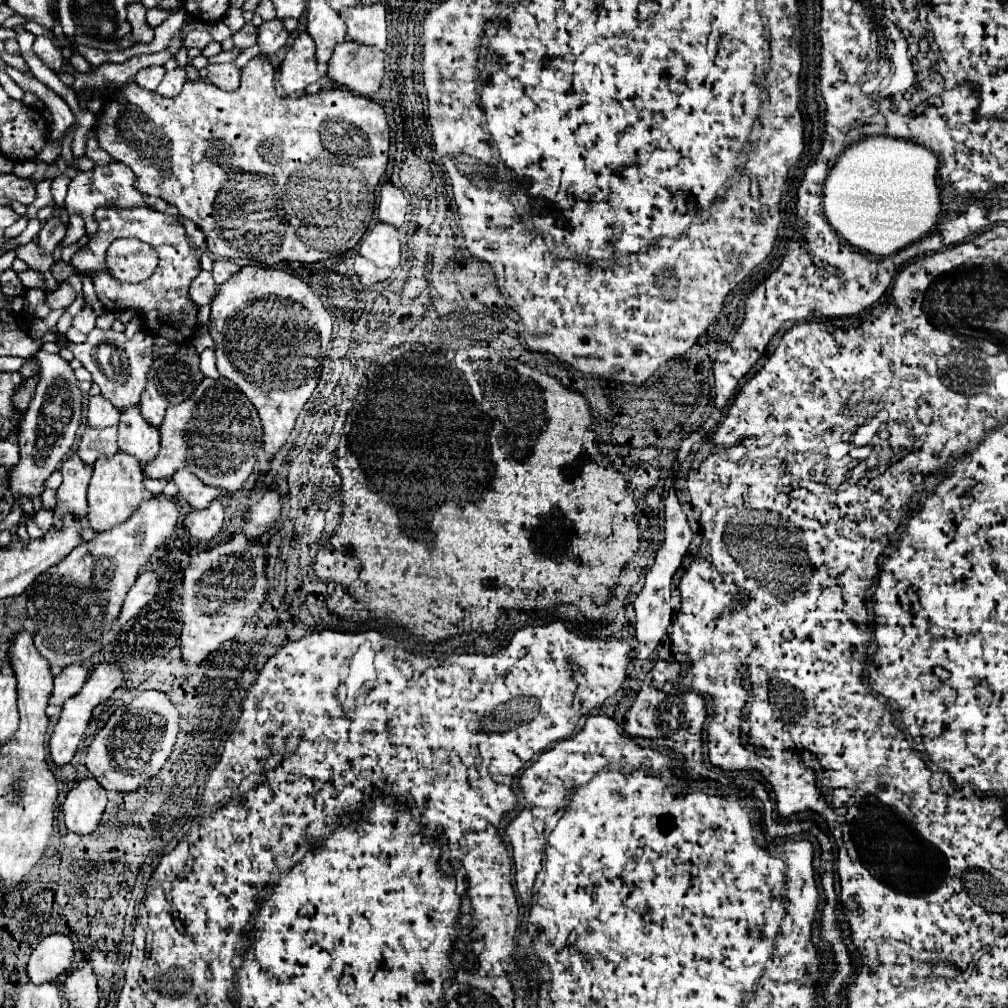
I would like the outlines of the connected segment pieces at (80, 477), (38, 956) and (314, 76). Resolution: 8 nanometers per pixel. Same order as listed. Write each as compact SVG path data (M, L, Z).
M72 455L62 465L64 481L58 489L58 505L54 509L54 529L62 529L64 515L72 515L74 519L86 517L86 487L92 475L92 467L80 461L78 455Z
M66 935L46 937L28 959L28 979L34 985L52 983L58 975L66 973L74 959L74 945Z
M300 33L288 49L280 67L280 85L288 97L304 93L308 85L320 79L314 53L316 45L308 33Z

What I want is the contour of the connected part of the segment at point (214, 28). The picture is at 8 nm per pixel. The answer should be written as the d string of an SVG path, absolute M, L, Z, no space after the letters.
M222 21L212 23L212 25L210 25L210 33L212 33L212 37L214 37L218 43L222 43L222 41L228 39L228 37L232 37L232 31L230 31Z

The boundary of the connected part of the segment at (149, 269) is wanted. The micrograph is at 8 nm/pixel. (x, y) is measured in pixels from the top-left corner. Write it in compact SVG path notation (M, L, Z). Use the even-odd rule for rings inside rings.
M116 239L106 251L108 273L122 283L140 283L156 269L156 251L138 239Z

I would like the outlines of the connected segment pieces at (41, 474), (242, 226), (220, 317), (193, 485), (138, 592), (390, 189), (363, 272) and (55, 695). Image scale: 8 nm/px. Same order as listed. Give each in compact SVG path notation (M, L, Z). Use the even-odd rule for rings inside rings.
M44 349L36 353L36 361L40 361L40 387L36 385L36 395L24 415L24 429L20 423L16 435L20 447L20 463L10 473L10 491L14 503L18 503L20 497L32 499L42 495L42 491L46 489L46 479L56 471L64 455L72 449L82 415L82 391L76 385L78 379L70 363L60 355L52 355Z
M266 55L254 57L242 69L242 81L240 81L240 87L236 91L222 91L216 85L212 85L208 79L200 77L196 83L186 81L178 97L164 99L152 91L138 87L136 83L128 83L124 89L120 89L118 99L110 99L104 103L102 111L98 113L96 135L98 135L100 147L104 151L108 151L114 157L114 161L128 165L134 171L134 175L136 175L134 185L138 191L160 197L166 203L174 205L178 209L180 217L190 219L198 229L204 231L204 235L208 239L208 249L214 255L228 257L228 259L240 259L240 243L236 243L236 239L252 239L252 235L256 235L256 239L260 239L260 235L272 235L272 231L276 231L276 235L280 235L280 239L288 241L288 263L300 261L304 265L306 265L308 253L310 253L312 263L316 263L316 239L332 239L332 257L336 257L336 255L342 255L348 249L356 247L356 243L368 231L368 225L370 225L372 215L374 215L374 199L376 199L374 191L376 191L376 185L380 183L380 179L386 171L388 147L390 147L390 129L388 129L386 113L384 113L380 103L376 103L368 97L356 95L348 89L328 89L328 91L320 91L314 95L302 95L298 99L278 97L276 87L274 87L274 67L270 65ZM234 173L238 173L236 191L224 191L224 203L220 203L220 187L228 187L228 181L232 179Z
M246 265L232 275L232 279L220 285L220 291L212 299L210 307L212 313L208 329L216 341L218 371L222 377L236 383L256 407L264 427L264 451L272 457L286 443L302 407L314 393L324 369L324 359L332 357L332 299L322 299L320 283L310 285L308 281L302 281L282 269Z
M188 469L178 471L174 475L174 481L178 485L180 497L184 497L194 509L206 509L220 493L218 489L212 489L208 485L204 485L194 473L190 473Z
M142 571L142 573L138 575L136 583L132 585L132 589L128 591L128 595L126 595L126 599L124 599L122 613L120 613L120 617L118 617L118 621L116 621L116 627L114 627L116 633L122 631L124 625L126 625L144 605L148 605L148 603L154 599L158 587L160 587L160 577L158 577L156 571Z
M384 183L380 187L380 207L378 207L380 221L400 227L406 221L406 211L408 211L408 201L404 193L392 183Z
M356 255L354 269L356 269L356 275L358 275L362 285L374 285L374 283L384 281L388 277L388 269L380 269L372 261L368 261L368 259L360 257L360 255Z
M88 659L84 663L72 663L64 667L62 673L54 675L54 691L50 695L50 705L61 706L66 699L78 695L78 691L82 691L82 685L88 679L92 663L94 659Z

